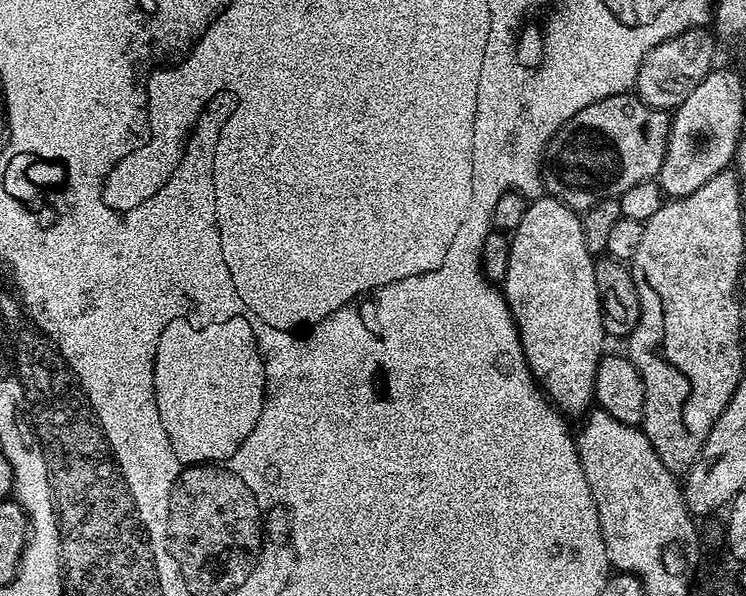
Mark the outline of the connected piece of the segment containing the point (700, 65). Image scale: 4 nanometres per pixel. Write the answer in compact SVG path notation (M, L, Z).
M702 27L691 28L654 46L654 50L650 50L646 58L642 58L635 95L645 100L651 108L675 110L687 98L690 90L694 90L694 86L698 86L698 82L702 82L702 78L713 71L717 63L716 44L718 45L717 37L707 27Z

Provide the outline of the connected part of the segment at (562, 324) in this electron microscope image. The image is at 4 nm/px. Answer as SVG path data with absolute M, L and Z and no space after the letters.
M547 194L527 206L529 208L516 224L516 236L514 232L511 237L510 266L502 281L504 299L508 301L516 329L520 331L520 345L536 383L565 417L583 417L594 404L596 371L606 341L598 298L596 260L587 249L583 222L573 208Z

